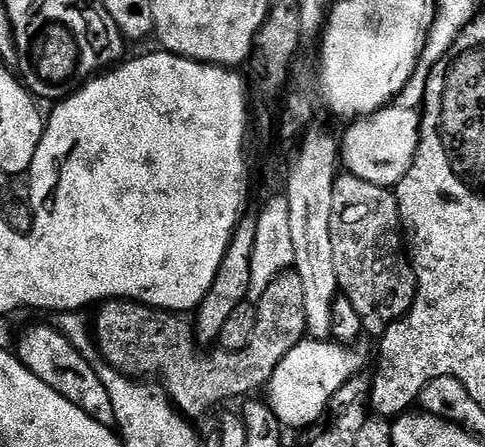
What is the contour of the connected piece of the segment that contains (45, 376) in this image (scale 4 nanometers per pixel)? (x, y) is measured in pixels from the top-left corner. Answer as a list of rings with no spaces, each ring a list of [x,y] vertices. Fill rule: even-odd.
[[[52,324],[31,325],[20,337],[18,334],[17,356],[25,368],[33,371],[41,383],[45,383],[45,387],[53,387],[57,395],[69,399],[69,403],[81,407],[85,415],[97,419],[103,425],[115,425],[113,402],[109,399],[109,391],[105,391],[105,383],[101,383],[98,368],[94,364],[91,366],[92,362],[79,353]]]

